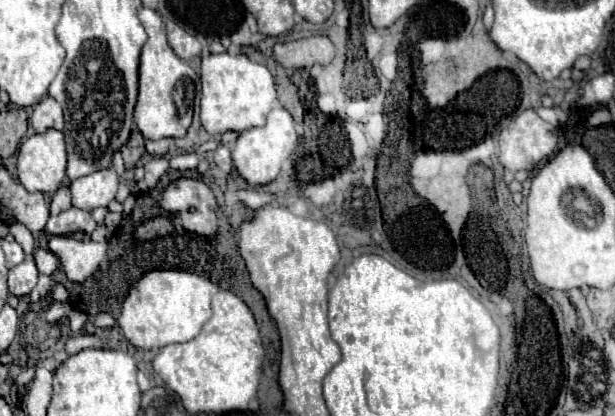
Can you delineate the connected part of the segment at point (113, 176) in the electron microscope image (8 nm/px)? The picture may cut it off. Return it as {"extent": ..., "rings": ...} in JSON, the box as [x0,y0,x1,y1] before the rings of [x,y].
{"extent":[71,166,119,212],"rings":[[[113,166],[97,170],[89,176],[81,176],[71,182],[71,194],[73,194],[73,206],[91,212],[93,208],[107,206],[111,200],[115,200],[119,188],[119,174]]]}

